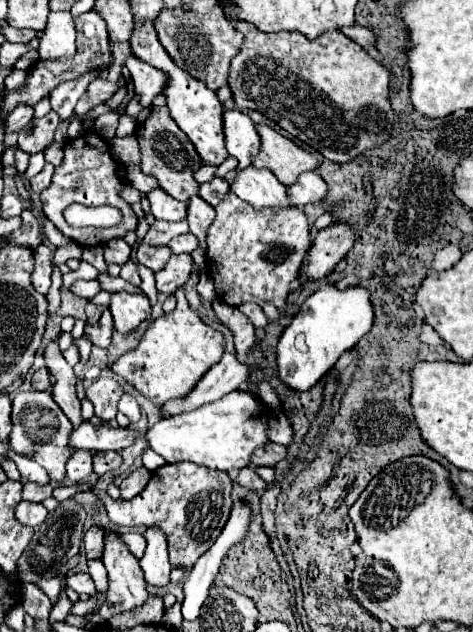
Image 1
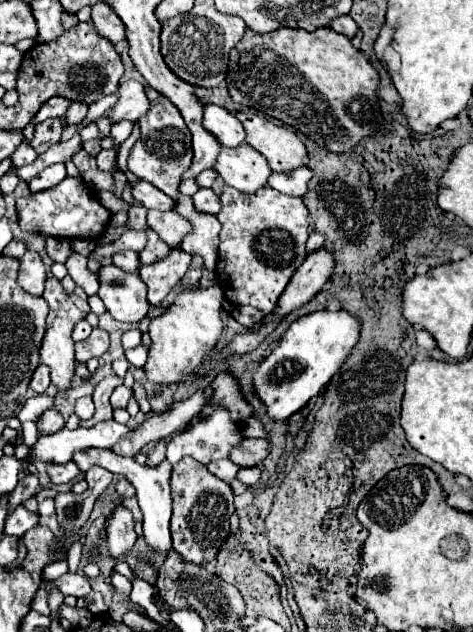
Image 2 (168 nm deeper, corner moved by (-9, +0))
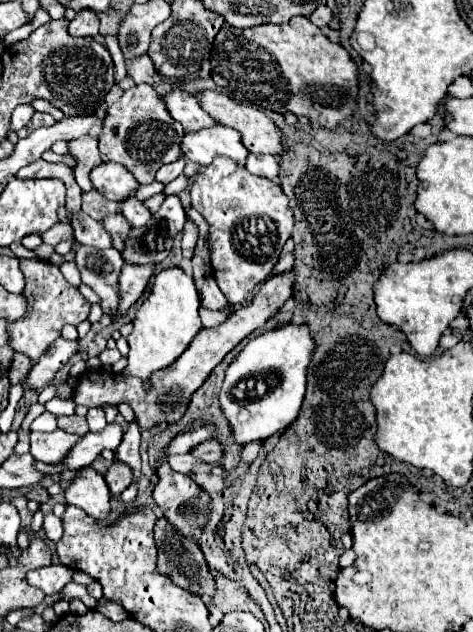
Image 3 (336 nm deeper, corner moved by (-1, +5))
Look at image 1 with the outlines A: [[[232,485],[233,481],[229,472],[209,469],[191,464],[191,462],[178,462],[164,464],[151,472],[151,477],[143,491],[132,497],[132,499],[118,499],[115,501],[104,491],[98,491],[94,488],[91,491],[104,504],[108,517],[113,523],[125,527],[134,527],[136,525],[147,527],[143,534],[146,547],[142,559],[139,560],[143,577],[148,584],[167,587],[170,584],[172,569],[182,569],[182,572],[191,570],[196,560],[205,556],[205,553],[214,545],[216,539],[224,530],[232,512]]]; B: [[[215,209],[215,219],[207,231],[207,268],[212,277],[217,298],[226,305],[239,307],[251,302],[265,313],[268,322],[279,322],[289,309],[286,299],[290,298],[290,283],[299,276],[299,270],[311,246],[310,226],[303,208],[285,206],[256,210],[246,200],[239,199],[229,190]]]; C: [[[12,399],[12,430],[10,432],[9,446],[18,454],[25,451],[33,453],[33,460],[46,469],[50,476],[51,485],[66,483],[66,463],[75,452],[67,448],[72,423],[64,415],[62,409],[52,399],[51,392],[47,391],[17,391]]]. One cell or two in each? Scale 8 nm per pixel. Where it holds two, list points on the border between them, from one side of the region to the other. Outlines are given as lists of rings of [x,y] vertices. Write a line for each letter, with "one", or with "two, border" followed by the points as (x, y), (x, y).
A: two, border (146, 526), (155, 525), (165, 535), (168, 547), (168, 561), (173, 567)
B: one
C: one

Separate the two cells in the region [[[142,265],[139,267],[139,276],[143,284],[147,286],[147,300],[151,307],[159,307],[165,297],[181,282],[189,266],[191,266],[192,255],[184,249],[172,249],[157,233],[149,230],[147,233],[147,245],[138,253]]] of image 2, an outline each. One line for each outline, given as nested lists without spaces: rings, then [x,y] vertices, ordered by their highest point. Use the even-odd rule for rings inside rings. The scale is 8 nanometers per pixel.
[[[149,230],[147,233],[147,245],[145,249],[138,253],[139,260],[143,265],[152,265],[156,261],[161,261],[164,257],[167,257],[168,252],[172,250],[157,233]]]
[[[177,248],[168,252],[167,257],[152,265],[141,265],[139,276],[147,286],[147,300],[151,307],[159,307],[165,297],[181,282],[189,266],[192,255]]]

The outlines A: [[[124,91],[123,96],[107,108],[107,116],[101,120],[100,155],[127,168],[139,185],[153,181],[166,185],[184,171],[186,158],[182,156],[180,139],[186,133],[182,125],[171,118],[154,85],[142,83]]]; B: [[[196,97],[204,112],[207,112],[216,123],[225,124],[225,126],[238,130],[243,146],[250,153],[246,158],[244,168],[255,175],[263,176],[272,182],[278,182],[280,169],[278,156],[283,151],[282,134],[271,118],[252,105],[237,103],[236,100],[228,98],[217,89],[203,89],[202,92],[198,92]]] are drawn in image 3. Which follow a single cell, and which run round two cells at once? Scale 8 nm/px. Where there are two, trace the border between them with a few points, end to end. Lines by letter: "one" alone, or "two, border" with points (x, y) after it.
A: two, border (181, 156), (159, 167), (154, 173), (155, 180)
B: two, border (250, 153), (272, 154), (277, 157)

